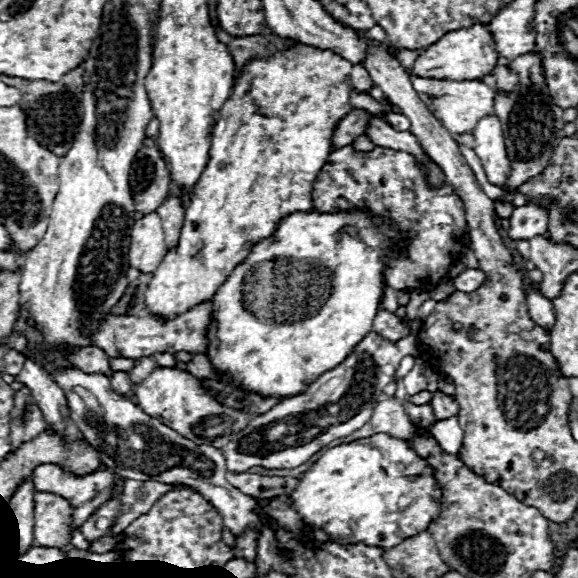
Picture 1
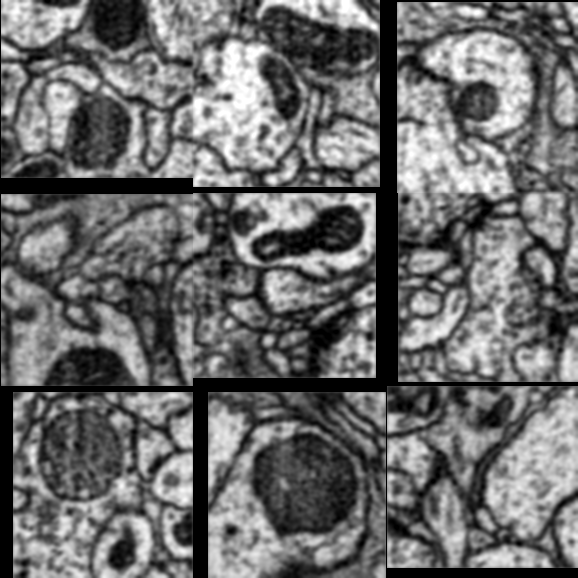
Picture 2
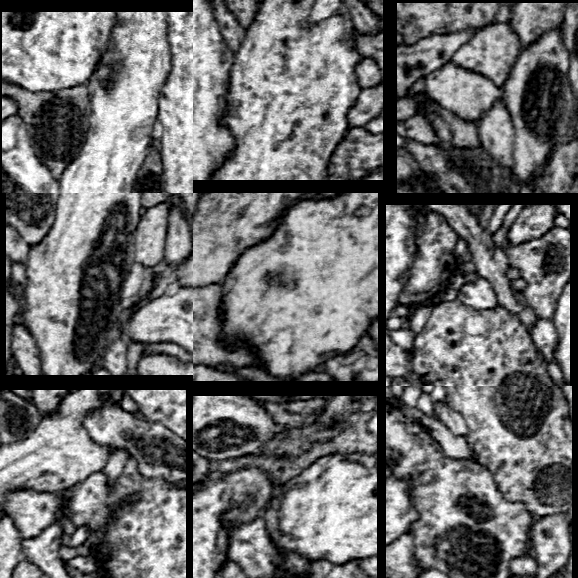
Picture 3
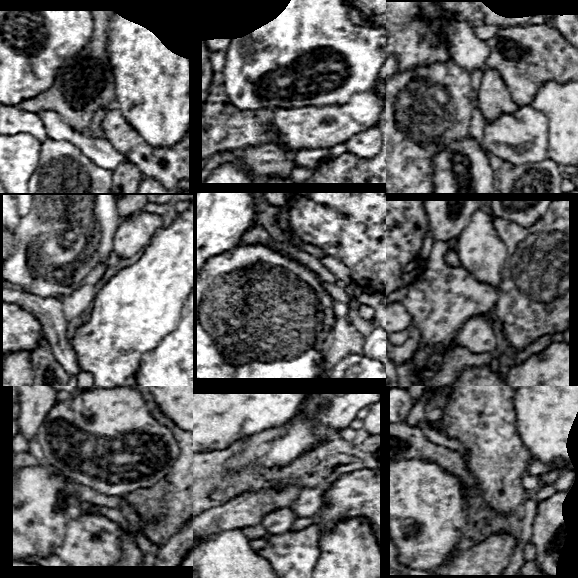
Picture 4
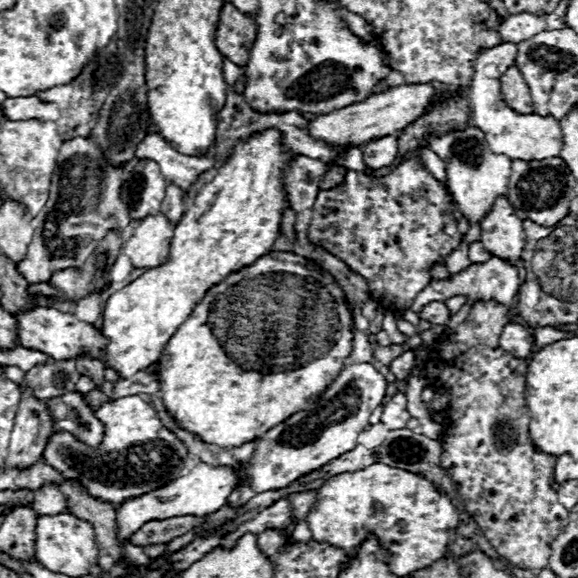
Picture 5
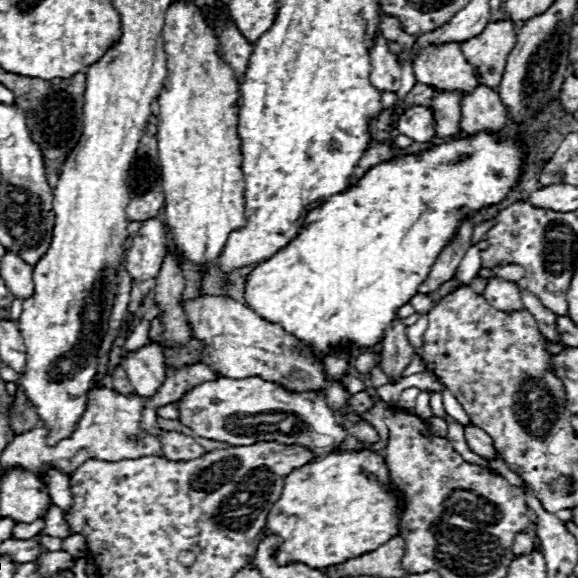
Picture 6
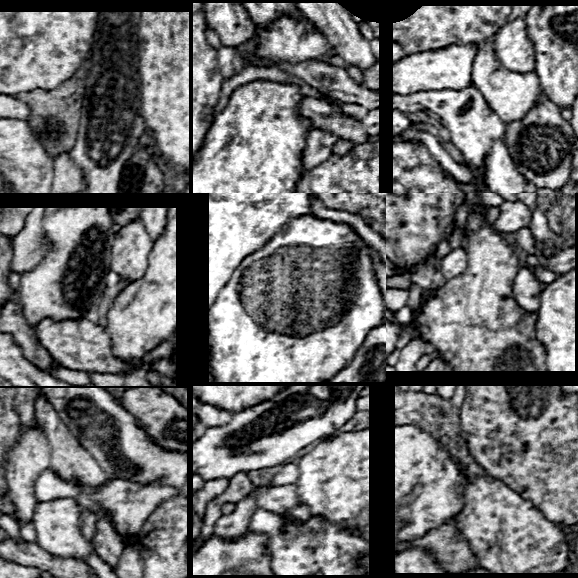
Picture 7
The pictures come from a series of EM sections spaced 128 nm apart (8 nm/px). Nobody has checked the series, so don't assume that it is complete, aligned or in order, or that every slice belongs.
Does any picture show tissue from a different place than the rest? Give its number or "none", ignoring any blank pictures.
none

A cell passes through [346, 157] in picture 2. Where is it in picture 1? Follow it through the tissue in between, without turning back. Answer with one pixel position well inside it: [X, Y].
[52, 512]

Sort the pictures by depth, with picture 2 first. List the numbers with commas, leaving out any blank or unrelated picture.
2, 4, 5, 7, 1, 3, 6

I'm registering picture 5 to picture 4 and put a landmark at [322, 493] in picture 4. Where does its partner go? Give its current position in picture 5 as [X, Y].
[338, 487]

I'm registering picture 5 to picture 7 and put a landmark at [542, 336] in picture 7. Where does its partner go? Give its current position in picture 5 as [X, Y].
[535, 393]

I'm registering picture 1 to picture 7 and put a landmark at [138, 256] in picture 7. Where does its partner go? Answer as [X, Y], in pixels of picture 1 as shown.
[155, 241]

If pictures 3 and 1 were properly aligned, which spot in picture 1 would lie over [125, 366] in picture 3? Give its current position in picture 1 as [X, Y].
[119, 377]

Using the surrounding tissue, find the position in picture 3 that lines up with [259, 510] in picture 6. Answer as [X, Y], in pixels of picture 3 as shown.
[251, 520]

